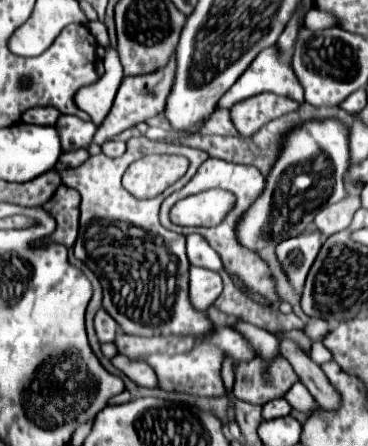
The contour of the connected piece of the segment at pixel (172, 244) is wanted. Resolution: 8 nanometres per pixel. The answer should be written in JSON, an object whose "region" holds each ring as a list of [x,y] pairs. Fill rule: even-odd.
{"region":[[[144,135],[126,141],[126,153],[118,159],[94,155],[80,167],[60,171],[64,185],[74,187],[82,195],[80,235],[74,243],[74,255],[86,263],[100,279],[104,289],[102,305],[110,317],[128,335],[206,335],[214,329],[210,319],[196,311],[188,299],[188,257],[186,237],[168,231],[158,221],[162,201],[174,191],[182,189],[208,159],[206,153],[170,141],[150,141]],[[152,153],[184,155],[190,159],[188,173],[168,187],[160,197],[136,199],[122,187],[122,175],[128,165]]]}

